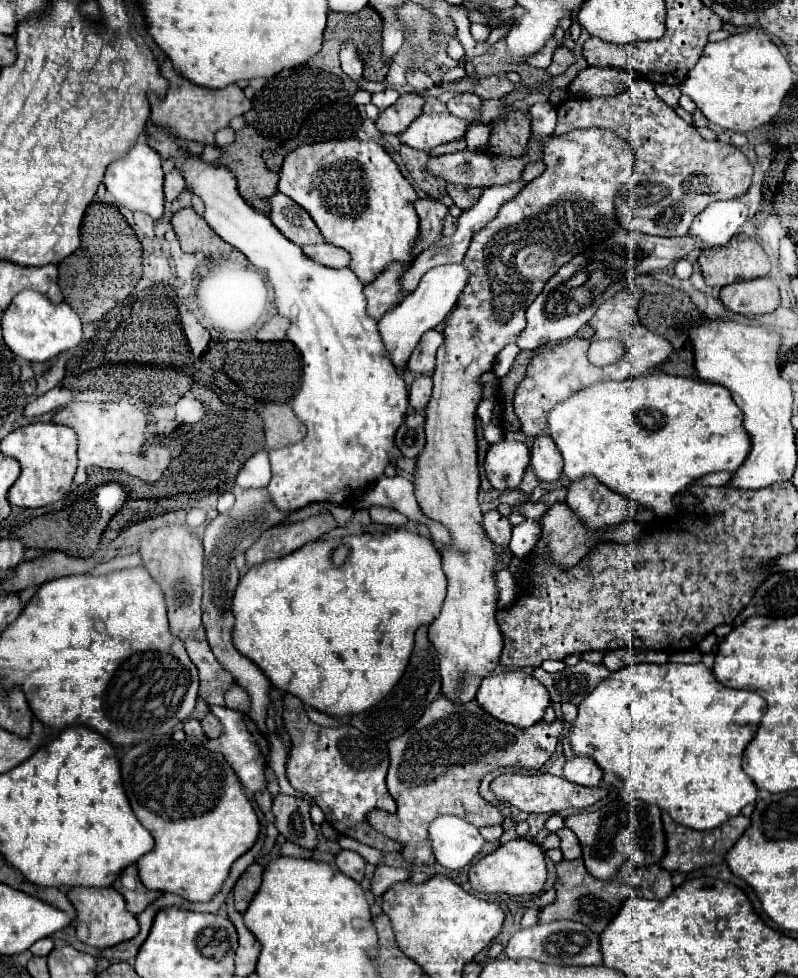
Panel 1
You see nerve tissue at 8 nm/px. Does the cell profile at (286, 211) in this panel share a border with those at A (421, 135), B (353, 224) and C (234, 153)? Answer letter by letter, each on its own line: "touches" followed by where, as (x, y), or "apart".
A: apart
B: touches (306, 211)
C: touches (269, 202)

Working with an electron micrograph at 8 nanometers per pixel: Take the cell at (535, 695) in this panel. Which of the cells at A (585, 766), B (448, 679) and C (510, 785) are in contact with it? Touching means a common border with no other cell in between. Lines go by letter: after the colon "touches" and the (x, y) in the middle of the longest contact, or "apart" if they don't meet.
A: apart
B: touches (481, 683)
C: apart

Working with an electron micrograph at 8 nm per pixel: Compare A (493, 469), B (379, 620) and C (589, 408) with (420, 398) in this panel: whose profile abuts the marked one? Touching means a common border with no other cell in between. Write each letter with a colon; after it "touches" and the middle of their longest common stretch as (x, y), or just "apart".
A: apart
B: apart
C: apart

